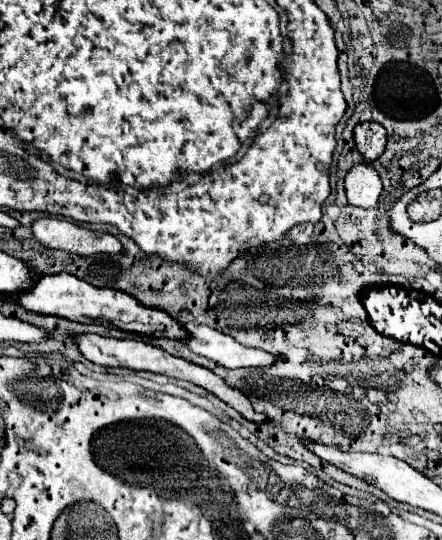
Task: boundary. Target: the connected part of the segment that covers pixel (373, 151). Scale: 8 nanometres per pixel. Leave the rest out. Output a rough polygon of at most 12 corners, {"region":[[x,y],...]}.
{"region":[[375,121],[355,127],[353,139],[365,161],[375,161],[387,143]]}

